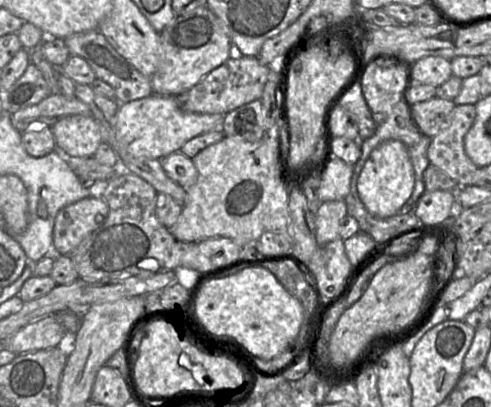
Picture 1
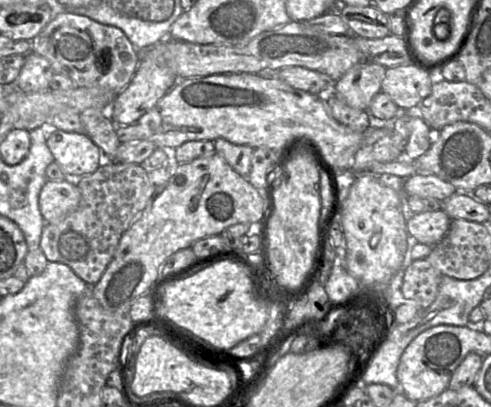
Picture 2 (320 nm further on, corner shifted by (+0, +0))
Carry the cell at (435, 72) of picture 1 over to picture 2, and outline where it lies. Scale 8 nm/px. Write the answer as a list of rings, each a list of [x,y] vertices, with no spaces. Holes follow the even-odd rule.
[[[414,65],[387,68],[381,82],[381,91],[401,109],[415,112],[419,103],[429,96],[436,75],[431,76]]]

